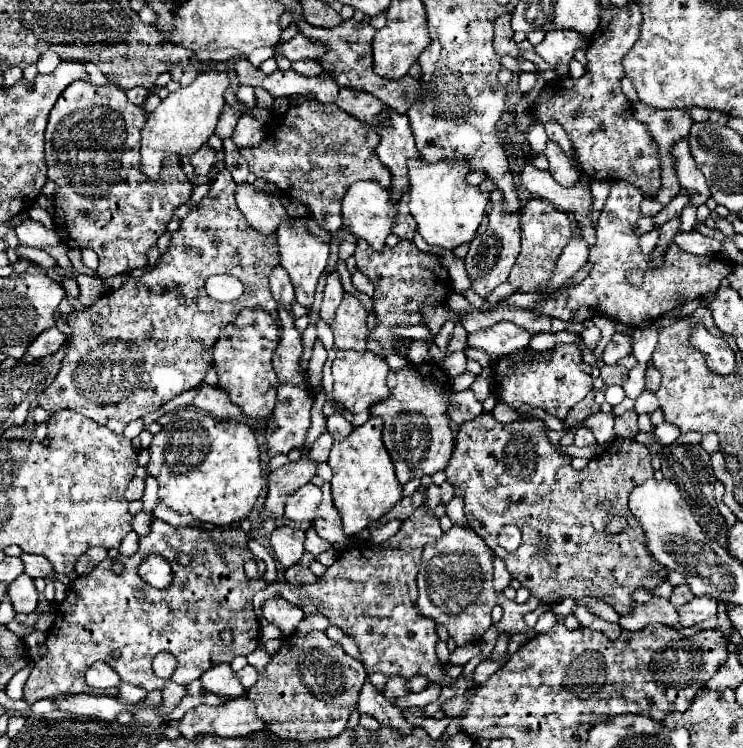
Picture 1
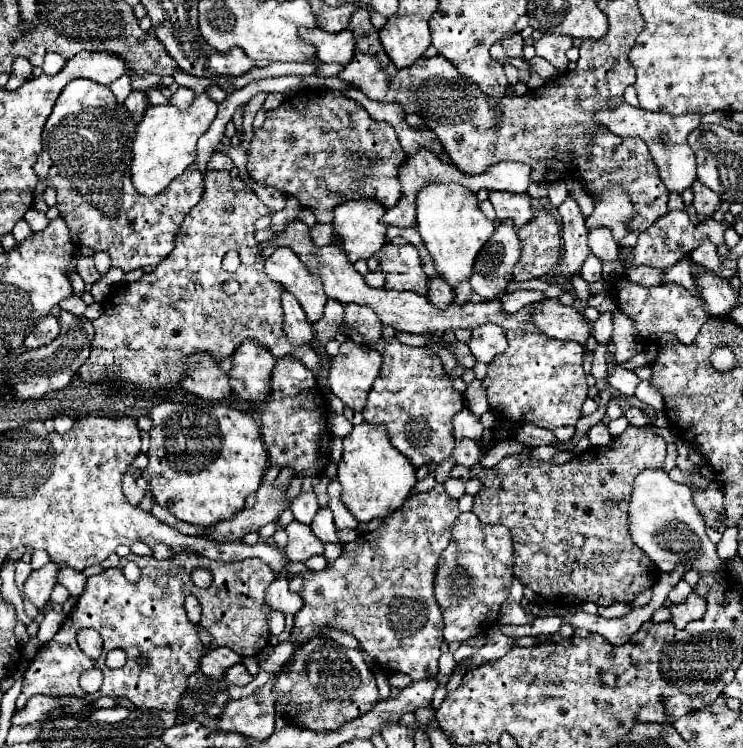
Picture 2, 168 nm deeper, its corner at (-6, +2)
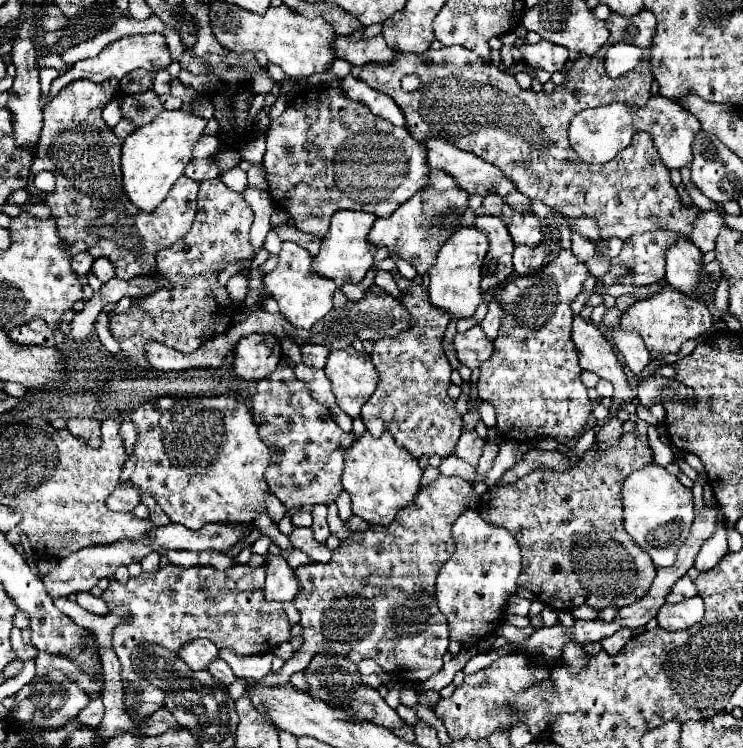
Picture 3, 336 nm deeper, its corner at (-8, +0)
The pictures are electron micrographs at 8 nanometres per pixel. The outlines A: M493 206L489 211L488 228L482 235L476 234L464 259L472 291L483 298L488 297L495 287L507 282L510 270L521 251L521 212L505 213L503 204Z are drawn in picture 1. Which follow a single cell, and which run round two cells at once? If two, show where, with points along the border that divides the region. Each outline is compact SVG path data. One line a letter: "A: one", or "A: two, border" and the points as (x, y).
A: one

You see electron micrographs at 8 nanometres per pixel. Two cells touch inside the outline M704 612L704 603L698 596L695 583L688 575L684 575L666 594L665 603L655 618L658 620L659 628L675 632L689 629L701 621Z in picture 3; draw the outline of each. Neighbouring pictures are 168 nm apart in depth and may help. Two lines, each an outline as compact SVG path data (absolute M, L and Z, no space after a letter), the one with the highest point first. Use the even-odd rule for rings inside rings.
M684 575L680 580L674 583L670 592L666 594L665 602L679 603L684 599L698 596L698 590L695 583L688 575Z
M699 596L684 599L679 603L663 603L656 619L658 626L665 631L680 631L689 629L704 617L704 603Z

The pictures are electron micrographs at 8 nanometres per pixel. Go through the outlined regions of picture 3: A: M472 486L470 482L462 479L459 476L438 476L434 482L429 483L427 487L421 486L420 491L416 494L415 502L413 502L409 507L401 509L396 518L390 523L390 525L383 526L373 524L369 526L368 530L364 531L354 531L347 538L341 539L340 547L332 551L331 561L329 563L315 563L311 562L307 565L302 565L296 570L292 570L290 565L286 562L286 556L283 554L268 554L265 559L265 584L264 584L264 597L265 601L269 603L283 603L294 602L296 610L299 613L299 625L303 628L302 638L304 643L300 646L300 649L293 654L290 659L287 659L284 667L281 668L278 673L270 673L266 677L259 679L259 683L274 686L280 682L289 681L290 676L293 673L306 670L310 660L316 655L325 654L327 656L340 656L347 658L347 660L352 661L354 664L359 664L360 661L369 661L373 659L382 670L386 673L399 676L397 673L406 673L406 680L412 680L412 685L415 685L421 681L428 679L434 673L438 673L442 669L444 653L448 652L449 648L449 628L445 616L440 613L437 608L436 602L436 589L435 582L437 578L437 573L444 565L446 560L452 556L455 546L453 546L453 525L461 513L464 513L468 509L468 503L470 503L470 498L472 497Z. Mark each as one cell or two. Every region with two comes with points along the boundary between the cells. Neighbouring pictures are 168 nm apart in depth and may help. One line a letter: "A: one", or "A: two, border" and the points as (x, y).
A: two, border (294, 570), (293, 573), (299, 589), (293, 601)

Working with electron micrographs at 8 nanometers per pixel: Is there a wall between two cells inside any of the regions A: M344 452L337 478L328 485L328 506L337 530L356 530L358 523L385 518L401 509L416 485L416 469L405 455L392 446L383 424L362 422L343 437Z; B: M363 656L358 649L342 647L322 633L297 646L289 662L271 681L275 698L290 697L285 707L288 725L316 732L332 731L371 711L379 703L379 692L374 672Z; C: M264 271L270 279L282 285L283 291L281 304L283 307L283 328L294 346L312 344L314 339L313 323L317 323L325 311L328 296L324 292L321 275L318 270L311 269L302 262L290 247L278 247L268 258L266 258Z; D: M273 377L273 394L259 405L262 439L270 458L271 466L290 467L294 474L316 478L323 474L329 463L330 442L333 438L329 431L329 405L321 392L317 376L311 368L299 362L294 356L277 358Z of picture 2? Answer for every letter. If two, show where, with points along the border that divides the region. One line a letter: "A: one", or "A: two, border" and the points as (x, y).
A: two, border (337, 478), (341, 488), (339, 500), (359, 522)
B: one
C: two, border (283, 289), (286, 288), (297, 300), (305, 318), (312, 324)
D: one

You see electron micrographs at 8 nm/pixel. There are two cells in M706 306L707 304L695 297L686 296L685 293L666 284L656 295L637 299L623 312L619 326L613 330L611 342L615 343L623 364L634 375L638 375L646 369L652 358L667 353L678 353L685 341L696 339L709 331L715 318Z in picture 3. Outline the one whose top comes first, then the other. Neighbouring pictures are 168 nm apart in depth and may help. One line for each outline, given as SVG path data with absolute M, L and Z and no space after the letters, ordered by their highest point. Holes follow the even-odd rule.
M666 284L663 289L650 297L636 300L632 306L623 312L619 327L628 332L637 333L646 344L651 358L667 353L678 353L680 346L688 340L700 337L713 326L715 318L708 311L707 304L695 297L686 296Z
M616 326L613 330L611 342L615 343L623 364L628 367L634 375L642 373L651 362L651 356L646 349L646 344L640 335L628 332Z

